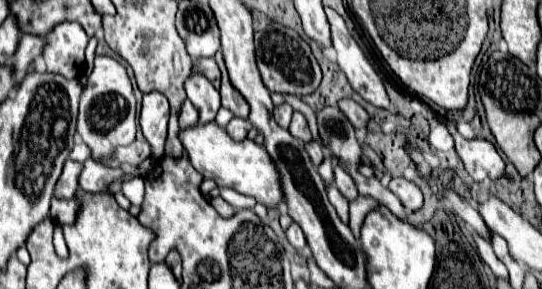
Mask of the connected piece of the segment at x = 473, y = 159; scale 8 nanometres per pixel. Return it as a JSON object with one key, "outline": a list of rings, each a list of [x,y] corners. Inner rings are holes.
{"outline":[[[448,124],[448,130],[456,142],[456,152],[474,182],[482,182],[486,178],[498,180],[504,176],[506,164],[496,152],[494,144],[488,140],[466,140],[458,134],[454,124]]]}

